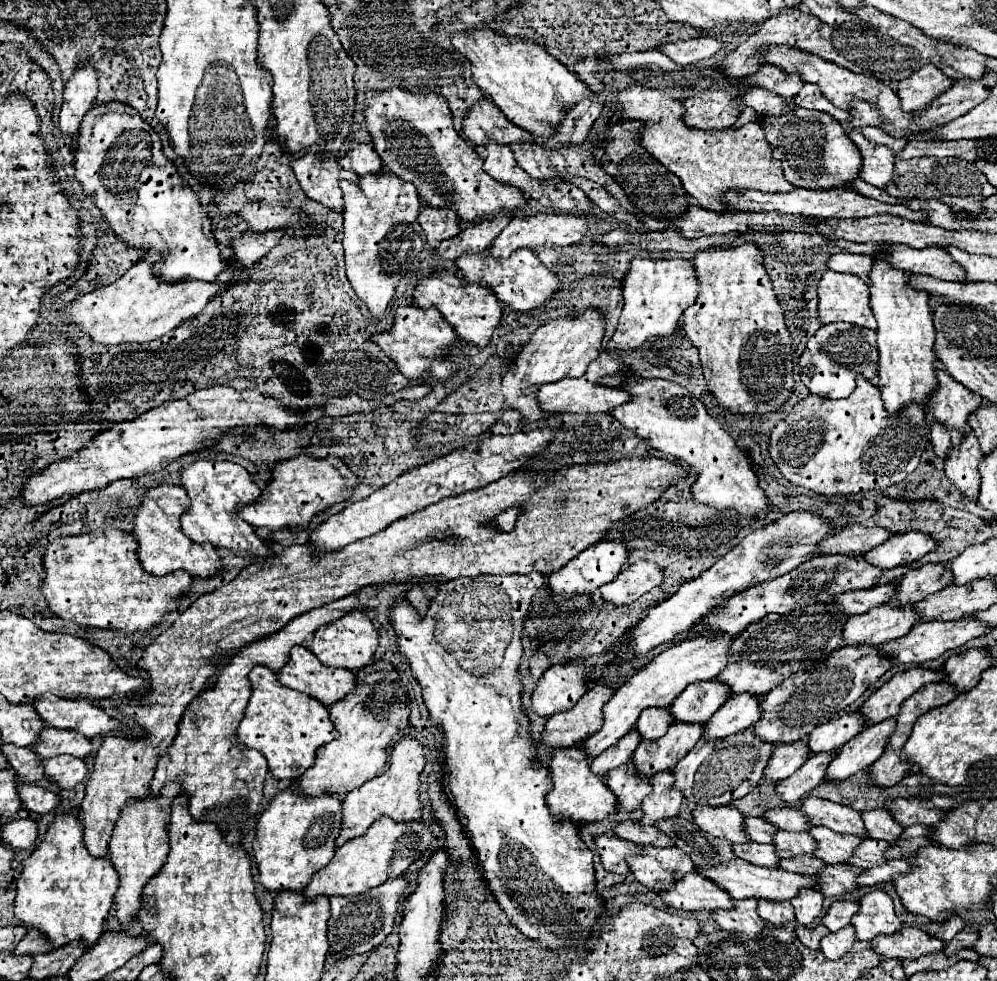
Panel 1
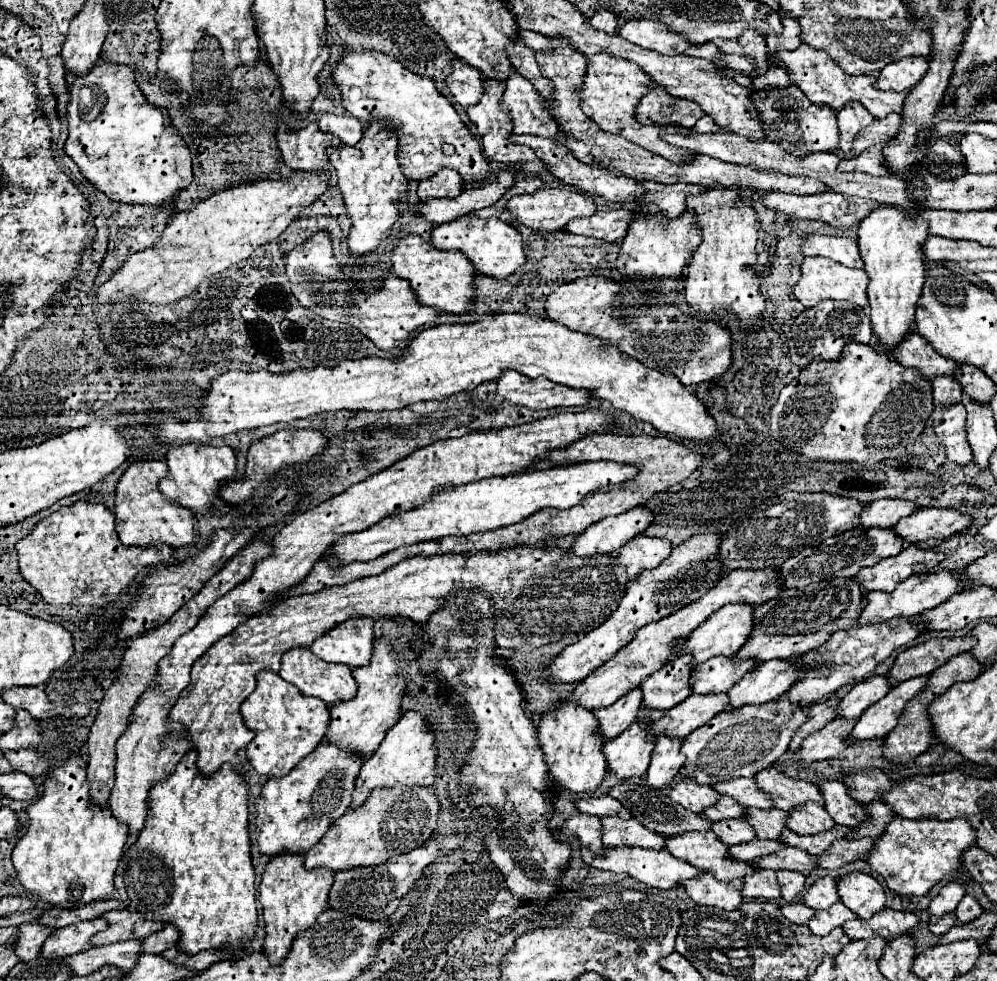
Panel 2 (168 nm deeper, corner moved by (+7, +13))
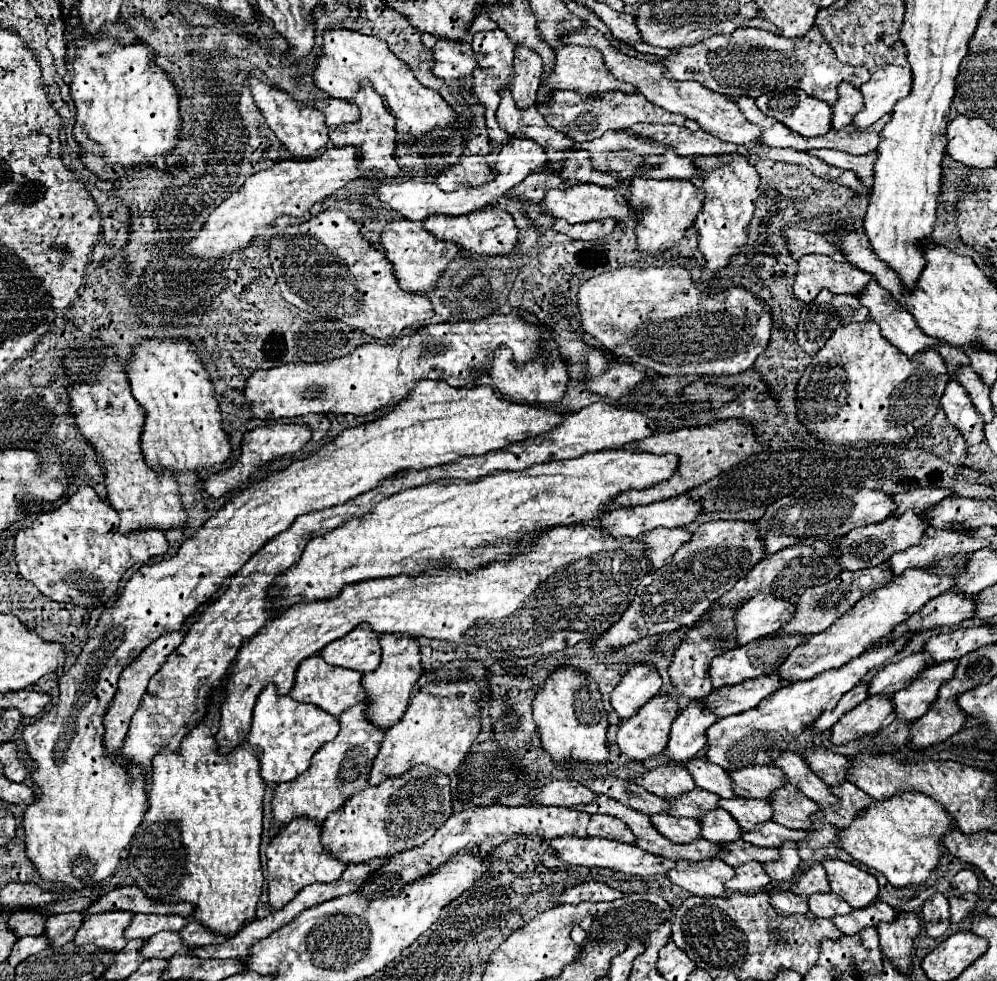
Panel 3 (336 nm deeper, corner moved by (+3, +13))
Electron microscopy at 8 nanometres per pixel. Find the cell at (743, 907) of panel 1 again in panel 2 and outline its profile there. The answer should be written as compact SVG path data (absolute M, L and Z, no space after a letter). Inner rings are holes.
M702 873L696 879L684 881L684 889L694 899L698 905L708 905L708 907L718 907L724 911L734 911L742 905L742 889L734 887L732 883L742 883L742 881L730 881L722 883L714 879L710 873Z

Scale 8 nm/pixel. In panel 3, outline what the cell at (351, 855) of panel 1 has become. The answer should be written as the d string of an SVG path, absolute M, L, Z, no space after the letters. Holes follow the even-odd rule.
M416 765L400 777L390 777L382 785L354 793L338 813L330 813L322 825L322 845L344 863L362 863L374 857L396 855L414 849L414 845L422 845L450 813L450 777L446 773L434 773L434 769L426 769L424 765Z

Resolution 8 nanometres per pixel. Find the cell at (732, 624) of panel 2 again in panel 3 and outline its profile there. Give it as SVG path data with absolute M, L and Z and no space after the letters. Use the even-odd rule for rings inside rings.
M758 593L750 601L746 601L738 611L736 643L746 645L758 637L772 635L784 625L784 621L790 621L790 617L794 617L794 609L796 605L788 599Z

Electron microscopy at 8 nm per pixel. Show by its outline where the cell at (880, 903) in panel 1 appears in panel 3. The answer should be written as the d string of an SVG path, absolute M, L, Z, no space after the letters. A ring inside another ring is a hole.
M824 857L822 865L826 869L830 889L836 895L840 895L850 907L862 909L876 901L878 881L872 873L868 873L852 863L844 863L844 861L832 859L832 857Z

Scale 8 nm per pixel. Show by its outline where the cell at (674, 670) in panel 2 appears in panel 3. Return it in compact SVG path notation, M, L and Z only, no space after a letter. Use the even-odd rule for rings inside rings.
M724 605L724 607L718 607L710 613L704 613L696 625L684 635L680 647L676 649L676 655L672 659L672 665L668 669L670 677L672 677L672 683L674 687L688 699L704 699L710 695L712 691L712 683L710 683L710 675L708 675L708 669L710 669L710 661L718 655L722 655L724 651L730 651L734 649L734 613L738 613L738 605L736 607L730 607L730 605Z

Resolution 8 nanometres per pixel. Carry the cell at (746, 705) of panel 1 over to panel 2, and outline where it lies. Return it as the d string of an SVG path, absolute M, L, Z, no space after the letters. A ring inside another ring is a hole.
M788 659L788 661L766 661L746 673L726 695L730 699L730 707L738 709L742 705L758 705L766 701L778 699L782 693L786 693L794 681L798 681L802 675L796 669L804 661L800 659Z

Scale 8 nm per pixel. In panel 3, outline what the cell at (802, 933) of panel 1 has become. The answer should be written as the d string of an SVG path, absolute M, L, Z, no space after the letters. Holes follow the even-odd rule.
M772 891L770 893L770 903L782 915L796 915L796 913L806 913L808 911L806 897L798 897L792 891Z

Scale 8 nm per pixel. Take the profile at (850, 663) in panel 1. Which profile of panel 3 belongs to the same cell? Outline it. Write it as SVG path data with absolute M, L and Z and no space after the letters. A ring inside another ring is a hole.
M946 591L934 601L928 601L918 613L914 613L908 621L900 623L890 637L884 637L880 643L886 643L888 639L898 639L904 633L918 633L928 631L940 625L956 625L966 619L974 617L974 599L968 595L962 595L958 591Z

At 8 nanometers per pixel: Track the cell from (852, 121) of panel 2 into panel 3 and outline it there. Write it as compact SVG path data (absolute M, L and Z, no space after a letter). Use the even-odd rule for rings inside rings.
M850 83L838 85L838 101L832 105L832 127L844 129L852 123L854 115L862 109L862 93L858 87L852 87Z

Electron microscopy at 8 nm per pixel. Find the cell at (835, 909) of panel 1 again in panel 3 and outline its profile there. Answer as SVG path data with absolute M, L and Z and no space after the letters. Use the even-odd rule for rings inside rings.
M820 863L810 865L804 873L800 873L792 883L790 883L790 891L802 895L802 897L810 897L812 893L830 893L830 885L826 879L826 871Z

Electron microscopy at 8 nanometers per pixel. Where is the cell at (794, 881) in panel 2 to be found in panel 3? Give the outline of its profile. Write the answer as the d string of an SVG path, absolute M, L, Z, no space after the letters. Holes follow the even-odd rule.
M782 845L778 847L778 851L782 853L782 857L778 861L770 861L764 865L766 873L772 879L794 879L798 873L798 865L800 865L800 857L798 857L798 847L796 845Z

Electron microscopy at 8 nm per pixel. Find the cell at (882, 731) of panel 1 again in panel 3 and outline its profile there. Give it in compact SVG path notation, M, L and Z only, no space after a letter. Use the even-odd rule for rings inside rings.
M942 661L938 665L926 667L906 689L892 695L894 709L900 721L920 719L934 699L938 697L938 689L954 677L958 661Z

